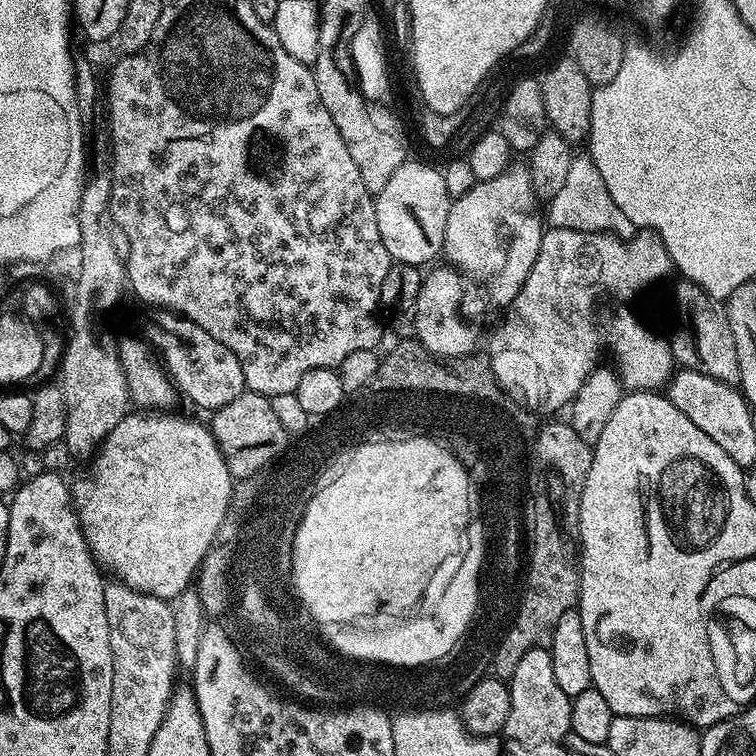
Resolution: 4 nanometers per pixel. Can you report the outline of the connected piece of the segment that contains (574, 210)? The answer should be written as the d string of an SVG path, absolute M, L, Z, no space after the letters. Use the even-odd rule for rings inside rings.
M573 155L570 162L570 171L566 174L566 182L554 194L554 198L547 201L546 220L553 228L565 228L566 230L578 230L579 232L606 232L609 236L617 236L619 240L630 240L637 235L638 229L622 210L618 210L618 205L614 203L614 198L610 198L610 190L606 190L606 182L602 182L602 174L598 174L598 166L594 166L591 155Z

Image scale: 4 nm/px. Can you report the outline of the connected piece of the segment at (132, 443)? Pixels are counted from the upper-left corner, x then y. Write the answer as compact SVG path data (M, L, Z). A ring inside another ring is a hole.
M132 410L122 418L122 422L118 422L118 426L114 426L114 430L104 439L94 458L96 469L92 472L92 481L81 492L75 493L74 503L78 509L80 526L84 529L84 537L88 539L88 547L93 553L101 561L107 560L125 583L139 589L140 592L150 592L153 596L171 602L178 594L182 594L190 587L194 577L200 571L200 565L208 548L216 543L216 534L224 523L227 504L230 502L233 477L228 472L220 447L216 444L212 429L207 423L199 424L188 416L175 416L172 412L164 411L168 410Z

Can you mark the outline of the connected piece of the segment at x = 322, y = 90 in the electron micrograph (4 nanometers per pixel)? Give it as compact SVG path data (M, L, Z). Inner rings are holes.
M318 56L314 65L314 82L318 86L318 98L322 98L322 106L330 110L330 118L334 118L334 126L338 126L338 134L342 134L342 142L346 142L346 150L350 150L350 158L358 165L358 174L362 174L362 182L366 182L366 190L373 194L380 192L394 170L402 166L406 159L406 145L392 140L388 132L380 132L372 120L368 120L368 112L364 112L364 104L348 92L348 84L344 84L344 76L336 72L337 63L330 58Z

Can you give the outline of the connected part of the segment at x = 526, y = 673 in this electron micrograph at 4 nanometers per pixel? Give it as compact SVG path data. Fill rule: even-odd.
M547 647L531 648L522 654L510 681L510 714L504 723L503 735L513 744L534 746L542 742L563 741L572 731L570 726L571 699L562 694L554 678L554 662Z

